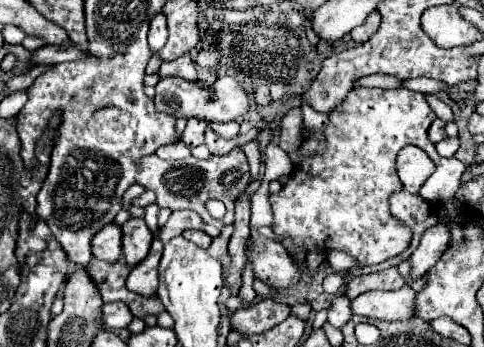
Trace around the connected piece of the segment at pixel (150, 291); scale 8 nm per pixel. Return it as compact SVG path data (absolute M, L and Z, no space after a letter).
M153 238L147 258L141 260L137 266L133 266L127 276L127 288L131 292L137 292L145 298L153 298L157 294L157 284L159 284L157 282L157 266L159 266L161 250L163 250L161 240Z

